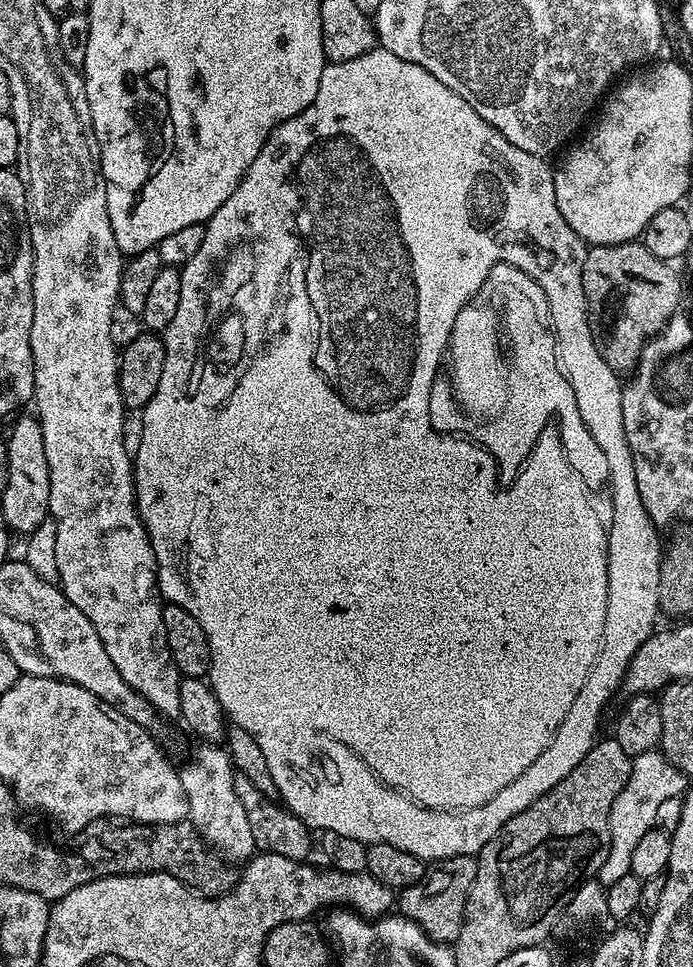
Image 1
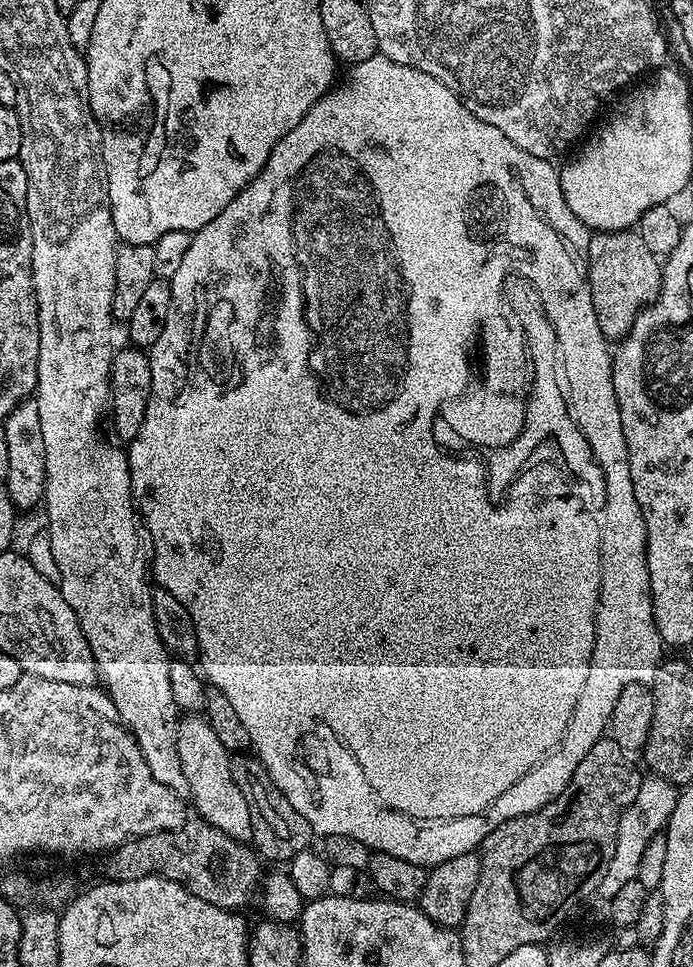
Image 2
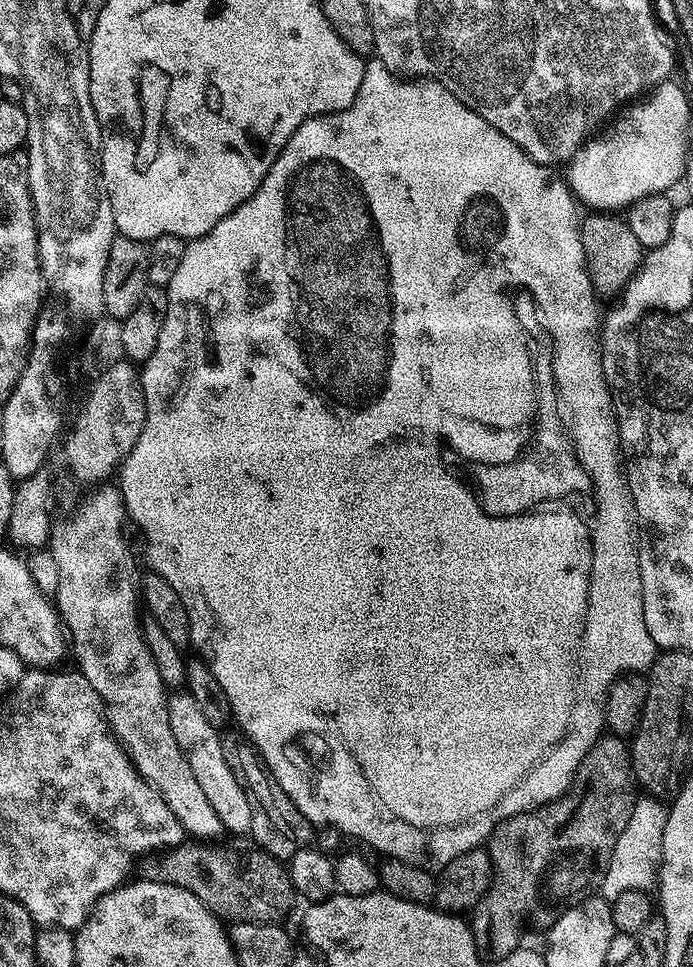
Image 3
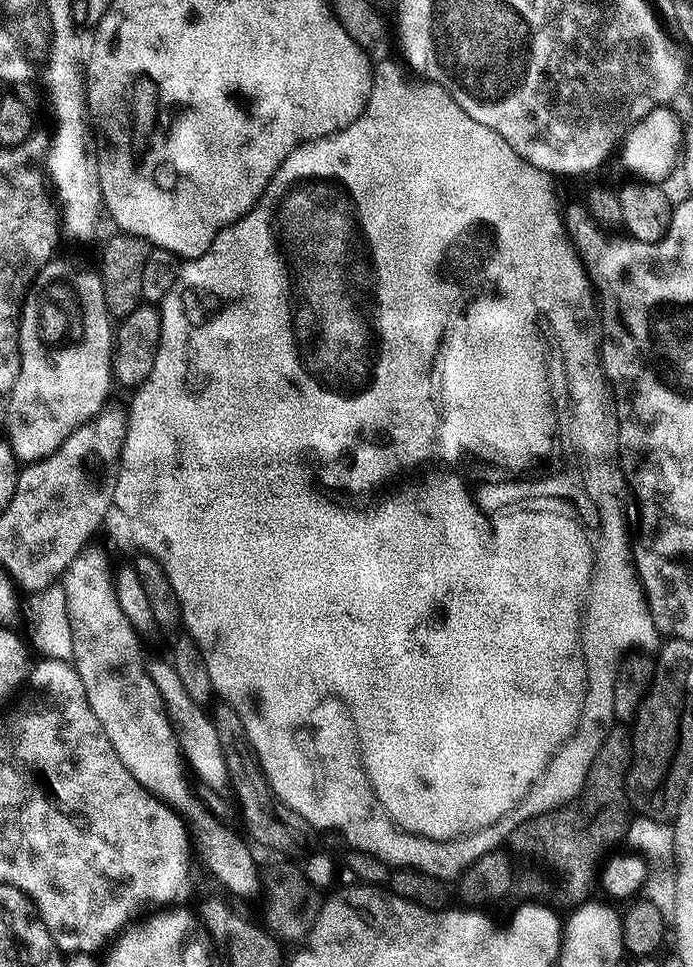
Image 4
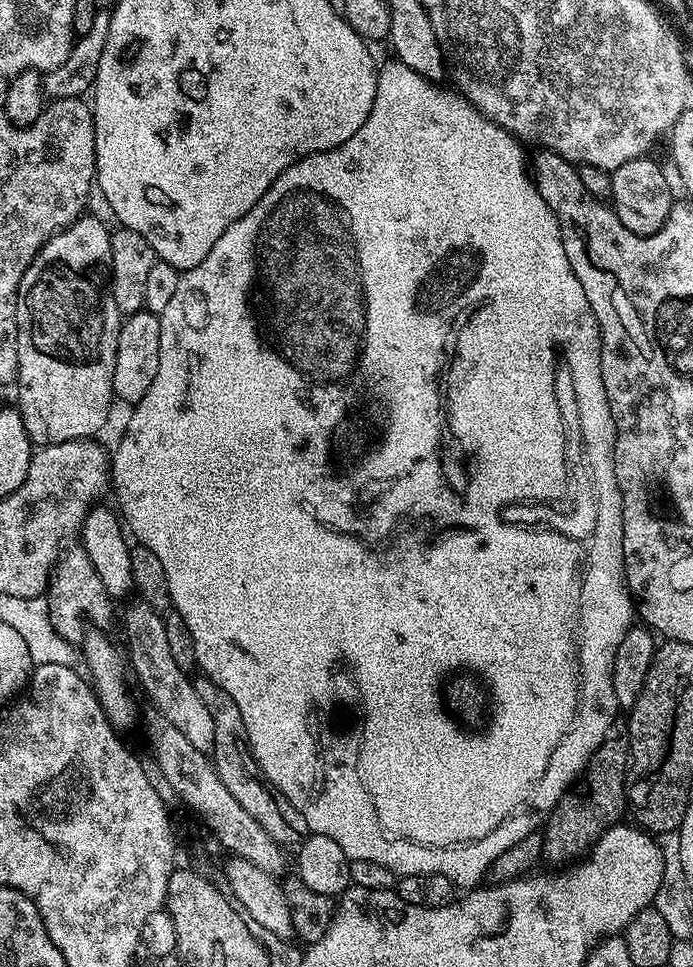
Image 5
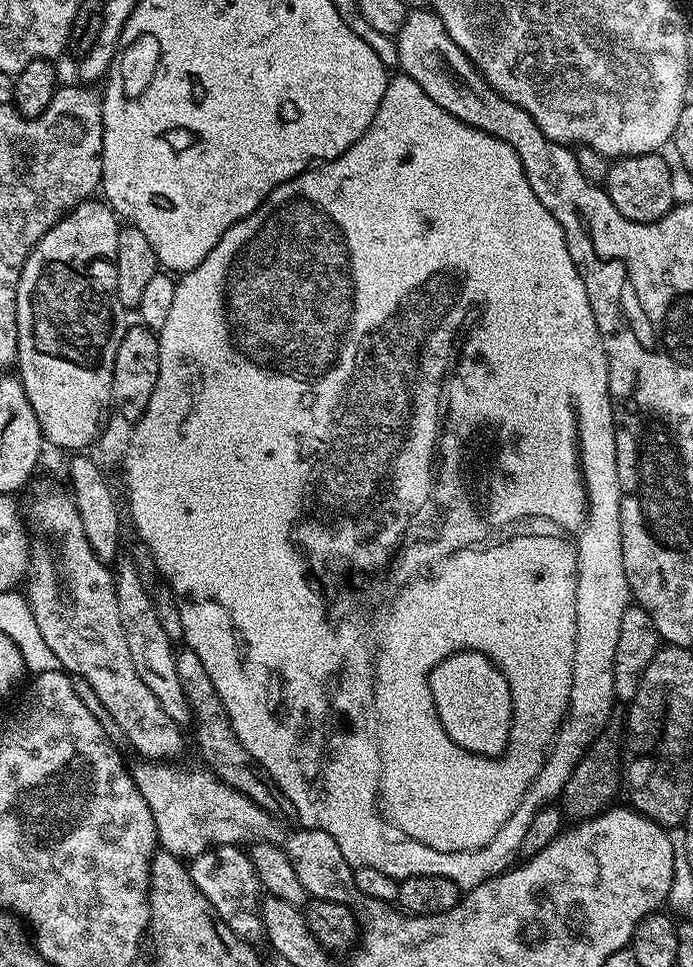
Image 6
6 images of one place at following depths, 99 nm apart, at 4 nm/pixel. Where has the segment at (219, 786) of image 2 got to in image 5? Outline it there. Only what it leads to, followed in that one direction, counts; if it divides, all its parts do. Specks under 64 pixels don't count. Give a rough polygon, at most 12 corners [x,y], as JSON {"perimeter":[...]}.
{"perimeter":[[136,598],[123,643],[151,707],[211,753],[214,718],[170,654],[164,616]]}

